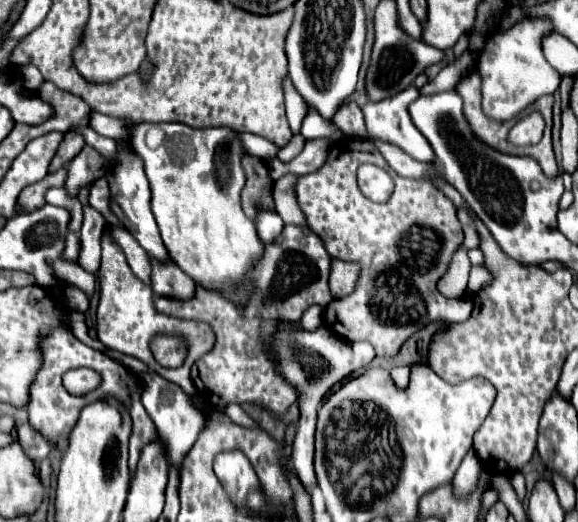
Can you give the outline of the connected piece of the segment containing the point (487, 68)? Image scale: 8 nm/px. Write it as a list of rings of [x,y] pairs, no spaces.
[[[535,17],[523,21],[513,29],[497,35],[489,35],[487,47],[477,59],[477,71],[483,79],[483,107],[493,119],[511,119],[521,109],[537,101],[537,97],[551,95],[559,89],[561,75],[543,57],[543,37],[553,31],[547,17]]]

